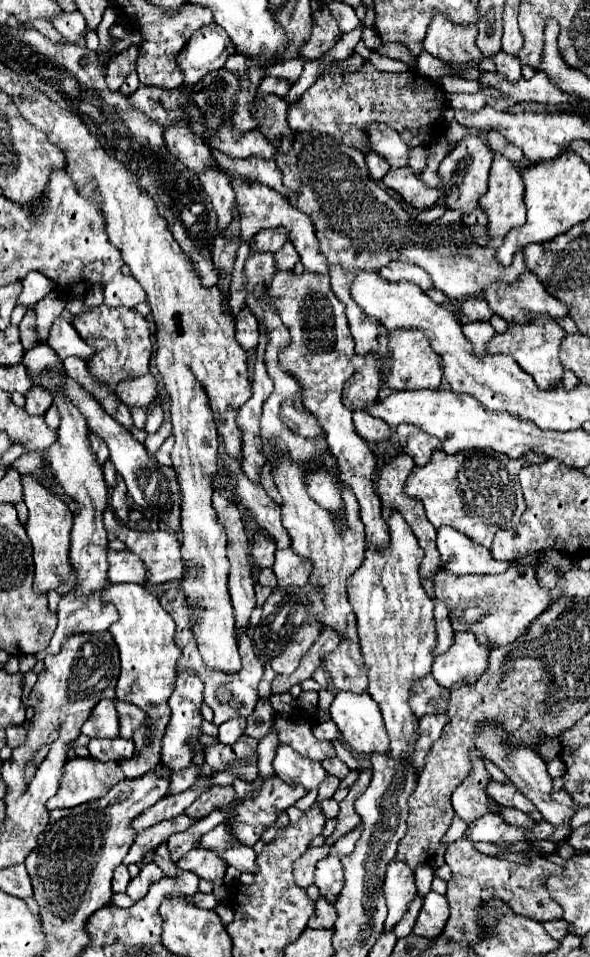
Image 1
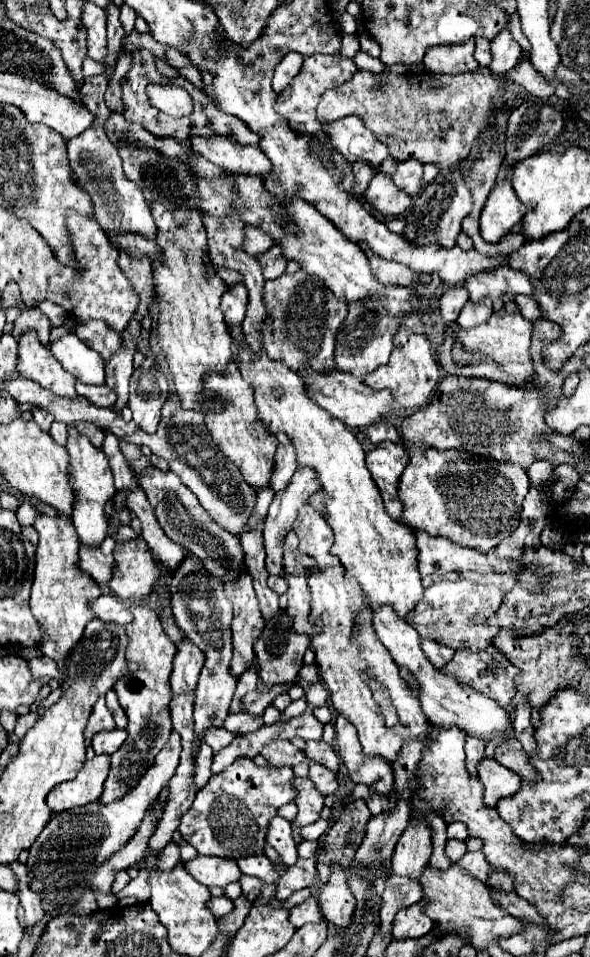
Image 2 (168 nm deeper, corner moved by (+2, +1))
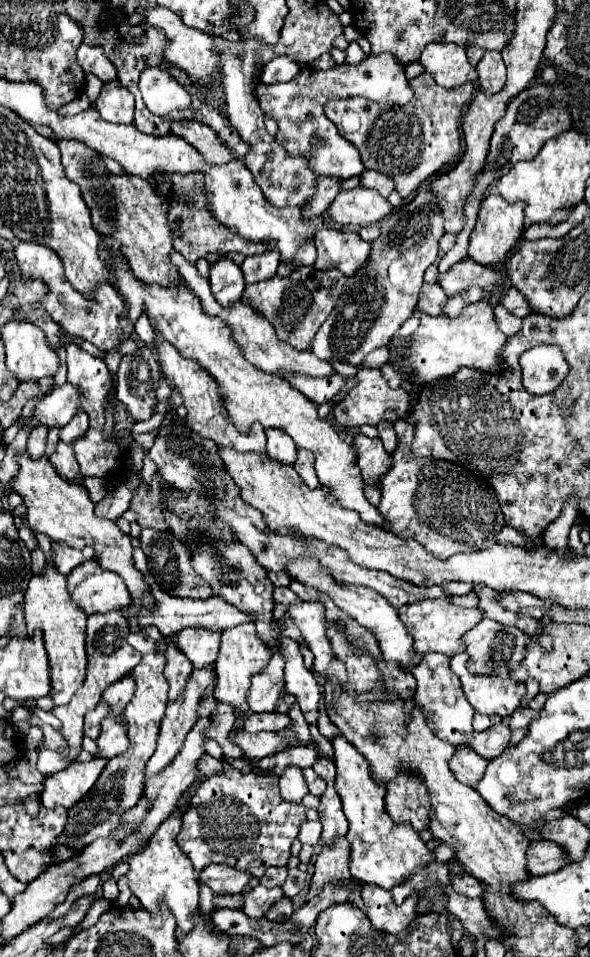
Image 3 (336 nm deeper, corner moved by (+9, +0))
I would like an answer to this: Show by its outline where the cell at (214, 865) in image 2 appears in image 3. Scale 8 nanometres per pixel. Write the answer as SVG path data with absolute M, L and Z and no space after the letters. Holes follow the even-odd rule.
M209 864L199 872L199 878L215 894L239 894L251 880L249 872L239 872L225 864Z

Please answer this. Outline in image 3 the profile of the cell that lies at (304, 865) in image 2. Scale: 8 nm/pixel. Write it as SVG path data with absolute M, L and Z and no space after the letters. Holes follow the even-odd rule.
M255 886L247 898L245 898L245 904L243 904L243 912L249 916L249 918L261 918L265 916L265 912L271 908L271 904L283 896L283 890L281 888L273 888L267 892L267 888L263 886Z

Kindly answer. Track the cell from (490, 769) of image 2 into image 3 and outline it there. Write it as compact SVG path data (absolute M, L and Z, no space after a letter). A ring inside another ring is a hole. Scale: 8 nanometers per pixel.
M457 748L453 754L453 760L449 760L449 766L453 768L453 774L457 776L457 780L473 786L481 780L485 766L487 766L487 760L477 756L473 750Z

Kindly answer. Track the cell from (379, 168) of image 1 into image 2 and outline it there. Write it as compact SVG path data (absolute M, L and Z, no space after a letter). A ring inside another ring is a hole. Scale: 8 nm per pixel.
M356 161L352 163L352 171L354 171L354 177L356 177L356 195L362 195L370 183L370 179L378 173L378 167L372 165L372 163L364 163L364 161Z

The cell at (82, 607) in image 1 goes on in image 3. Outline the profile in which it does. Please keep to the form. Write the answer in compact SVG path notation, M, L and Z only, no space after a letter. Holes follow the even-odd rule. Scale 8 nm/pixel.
M141 548L135 550L139 556L135 556L135 564L137 568L145 574L145 580L149 582L151 586L151 594L153 598L157 600L157 608L153 610L141 610L139 612L139 626L155 626L159 628L159 632L163 636L171 636L175 632L181 632L183 628L219 628L219 630L227 630L227 628L233 628L237 624L245 624L245 622L253 622L253 616L251 614L245 614L241 612L239 608L233 608L229 604L225 604L225 600L219 600L219 596L211 596L207 600L191 600L191 598L175 598L175 596L169 596L167 592L161 592L159 586L155 584L153 576L149 574L147 570L147 564L145 564L145 554ZM139 560L139 562L137 562ZM143 560L143 562L141 562Z

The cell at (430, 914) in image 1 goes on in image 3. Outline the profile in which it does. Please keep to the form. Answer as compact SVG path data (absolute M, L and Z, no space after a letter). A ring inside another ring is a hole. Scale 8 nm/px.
M363 884L361 896L367 908L367 916L377 930L389 932L395 936L407 936L409 922L417 916L415 912L415 906L419 902L417 892L411 892L411 896L407 896L401 906L395 906L389 890L383 890L377 886Z

